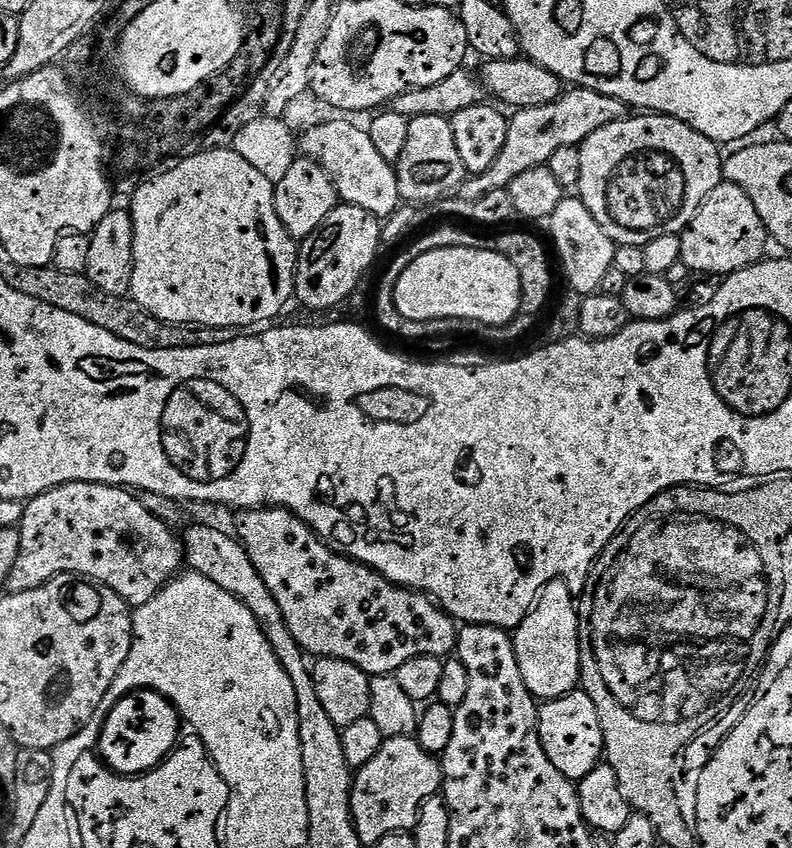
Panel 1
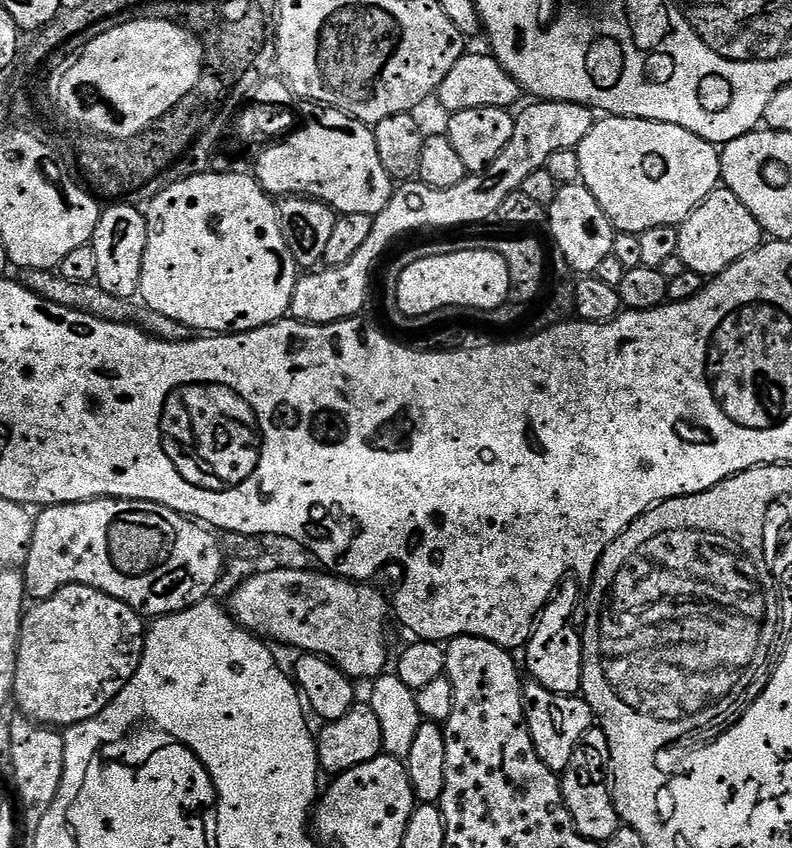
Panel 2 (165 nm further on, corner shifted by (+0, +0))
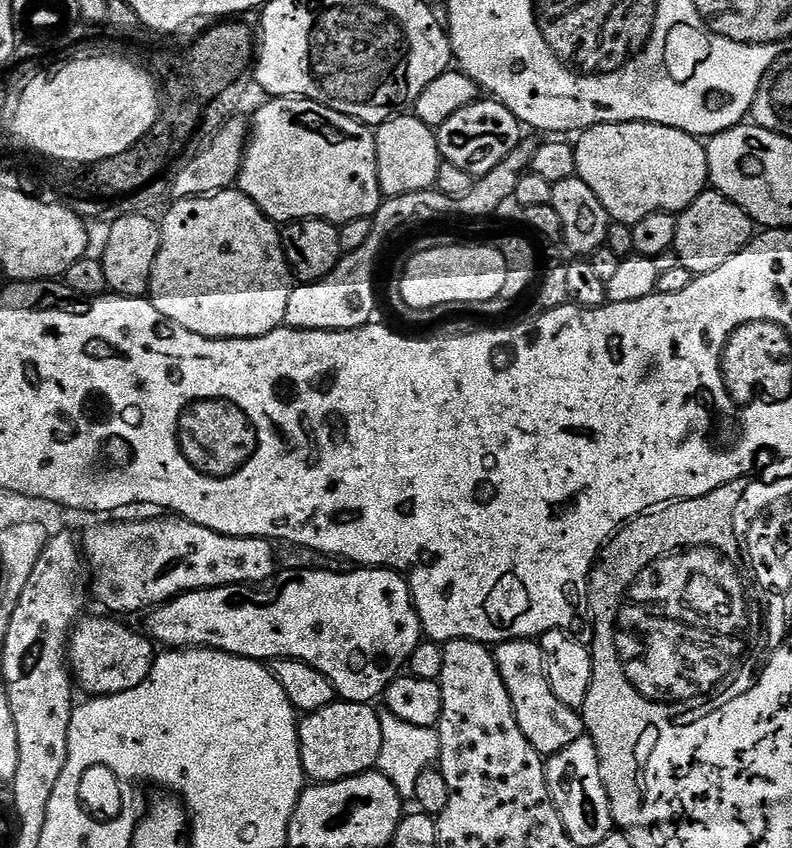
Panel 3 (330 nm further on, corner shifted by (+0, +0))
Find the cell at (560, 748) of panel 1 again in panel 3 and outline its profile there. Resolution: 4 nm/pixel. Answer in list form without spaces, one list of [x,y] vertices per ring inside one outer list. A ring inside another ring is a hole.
[[[535,639],[507,640],[494,648],[496,665],[502,674],[502,682],[506,682],[506,690],[510,694],[510,702],[514,706],[514,714],[522,734],[534,746],[534,750],[547,758],[557,752],[566,750],[570,742],[585,735],[584,717],[579,711],[554,698],[554,690],[550,690],[548,674],[544,667],[544,652]]]

